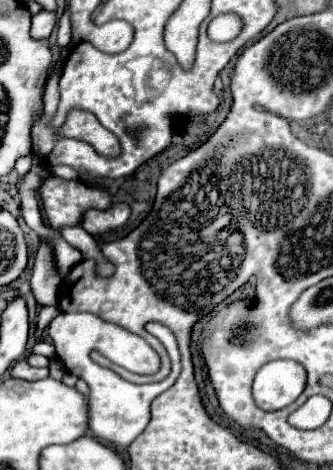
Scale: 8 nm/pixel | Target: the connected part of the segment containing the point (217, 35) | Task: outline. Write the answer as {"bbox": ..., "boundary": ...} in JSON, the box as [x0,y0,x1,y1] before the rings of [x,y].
{"bbox":[207,14,242,42],"boundary":[[[222,14],[208,25],[207,33],[216,42],[228,42],[240,32],[240,28],[242,28],[242,21],[238,20],[238,16]]]}

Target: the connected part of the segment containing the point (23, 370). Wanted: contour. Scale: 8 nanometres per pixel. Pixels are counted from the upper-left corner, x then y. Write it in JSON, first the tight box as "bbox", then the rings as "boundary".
{"bbox":[10,360,48,380],"boundary":[[[18,360],[12,366],[10,376],[20,378],[20,380],[42,380],[48,376],[48,368],[32,368],[26,360]]]}

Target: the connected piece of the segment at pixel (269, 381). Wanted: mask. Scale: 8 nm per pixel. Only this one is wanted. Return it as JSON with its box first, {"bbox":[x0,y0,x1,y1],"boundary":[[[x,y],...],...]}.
{"bbox":[252,360,306,410],"boundary":[[[274,360],[257,372],[252,396],[262,410],[282,410],[292,404],[304,390],[306,372],[294,360]]]}

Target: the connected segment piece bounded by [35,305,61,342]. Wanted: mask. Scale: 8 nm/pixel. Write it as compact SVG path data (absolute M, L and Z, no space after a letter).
M58 305L43 306L38 313L37 329L35 331L36 342L42 341L42 333L50 322L60 314Z

